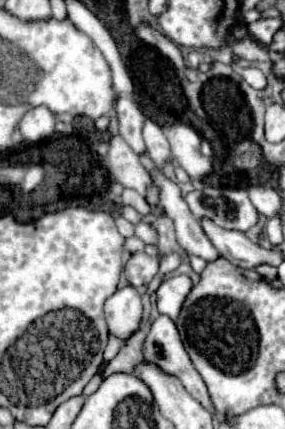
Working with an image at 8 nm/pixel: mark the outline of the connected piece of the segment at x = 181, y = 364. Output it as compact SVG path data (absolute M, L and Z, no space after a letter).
M160 315L160 317L152 323L150 333L148 333L146 339L144 339L144 361L152 363L152 365L156 365L160 371L164 371L164 373L168 373L168 375L172 375L172 377L176 377L176 379L180 379L180 383L184 385L184 389L186 389L194 399L198 399L210 413L216 413L216 409L214 409L214 405L212 405L212 401L210 401L210 397L208 397L208 389L206 389L206 385L204 385L204 379L200 377L200 373L196 373L196 369L194 369L194 365L192 365L192 361L190 361L190 357L188 357L188 353L186 353L186 349L184 349L184 343L180 341L178 329L176 329L176 325L174 325L174 321L172 321L170 317Z

